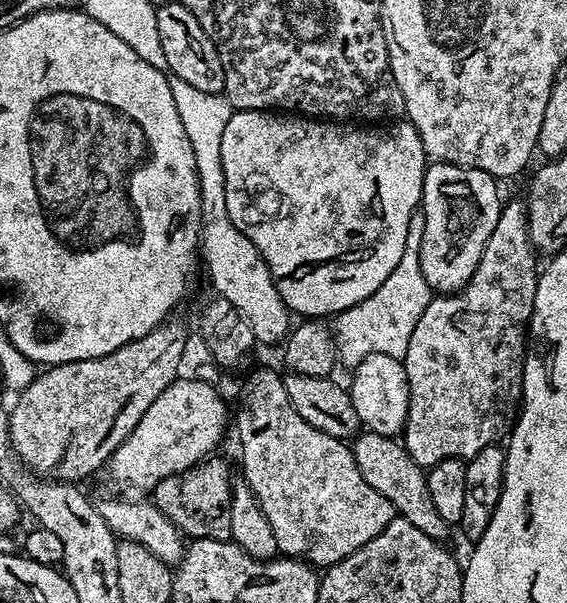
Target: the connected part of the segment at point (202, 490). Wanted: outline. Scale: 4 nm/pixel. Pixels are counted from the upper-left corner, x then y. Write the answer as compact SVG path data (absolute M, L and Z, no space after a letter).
M209 457L199 465L162 480L154 491L156 507L176 525L181 535L192 540L213 538L226 542L232 537L230 500L234 475L232 475L231 468L222 459L216 457Z

